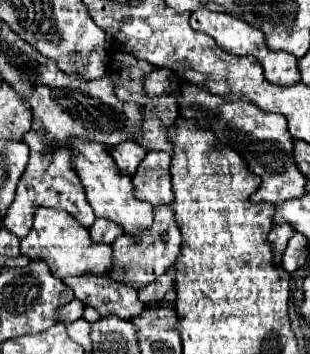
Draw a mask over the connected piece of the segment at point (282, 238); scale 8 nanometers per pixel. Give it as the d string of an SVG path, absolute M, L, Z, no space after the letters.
M282 223L282 225L274 225L268 239L272 243L272 251L274 255L282 255L286 245L288 245L288 239L294 235L294 229L290 229L290 225Z

